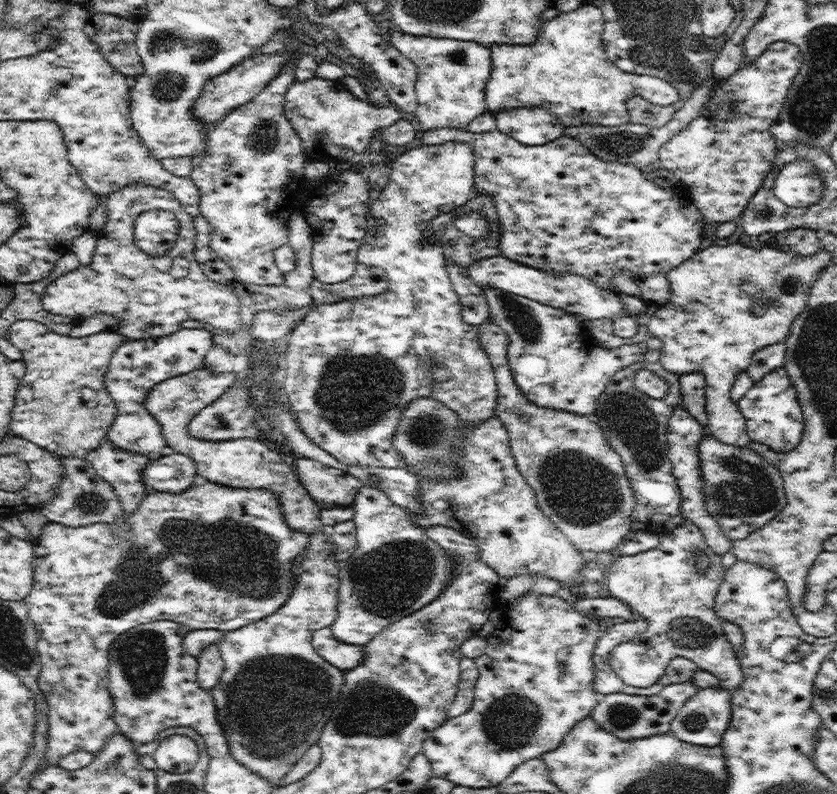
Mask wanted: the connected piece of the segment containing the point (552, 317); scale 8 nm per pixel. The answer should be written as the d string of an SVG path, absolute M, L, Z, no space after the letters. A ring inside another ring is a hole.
M481 288L489 306L489 322L499 324L499 328L507 332L507 362L511 376L521 394L535 406L593 416L597 400L605 386L613 380L615 372L631 364L645 362L645 342L631 346L623 344L619 348L603 348L591 338L587 322L561 308L551 308L537 300L515 296L499 288Z

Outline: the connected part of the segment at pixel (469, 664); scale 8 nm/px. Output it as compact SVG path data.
M461 658L459 668L461 668L461 678L457 684L457 696L455 696L455 702L451 704L451 708L447 710L447 720L465 714L473 704L473 690L475 690L477 678L479 678L479 670L475 666L475 660L471 660L471 658Z

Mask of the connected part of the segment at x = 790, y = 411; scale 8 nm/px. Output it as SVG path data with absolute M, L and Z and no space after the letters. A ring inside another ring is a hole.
M775 368L773 372L765 374L759 382L755 382L747 390L747 394L737 402L737 406L745 418L747 434L751 438L751 442L765 444L773 452L789 452L801 442L803 428L805 428L803 410L799 406L797 392L791 386L791 380L783 368Z

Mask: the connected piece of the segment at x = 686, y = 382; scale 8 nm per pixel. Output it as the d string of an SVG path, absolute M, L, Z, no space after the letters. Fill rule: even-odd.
M683 374L679 376L681 400L683 408L705 428L707 412L705 412L705 376L701 374Z

